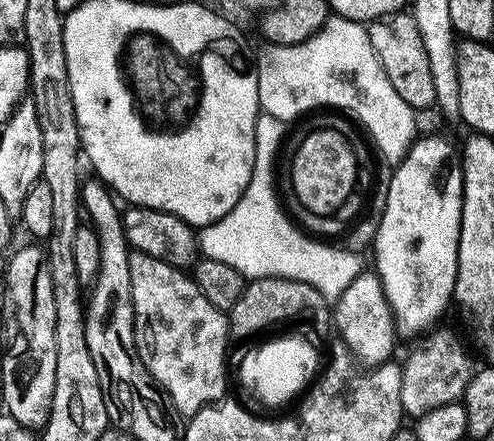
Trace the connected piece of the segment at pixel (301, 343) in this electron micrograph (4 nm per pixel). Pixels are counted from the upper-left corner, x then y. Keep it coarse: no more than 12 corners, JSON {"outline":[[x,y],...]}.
{"outline":[[291,335],[249,350],[239,377],[277,407],[302,394],[320,365]]}

